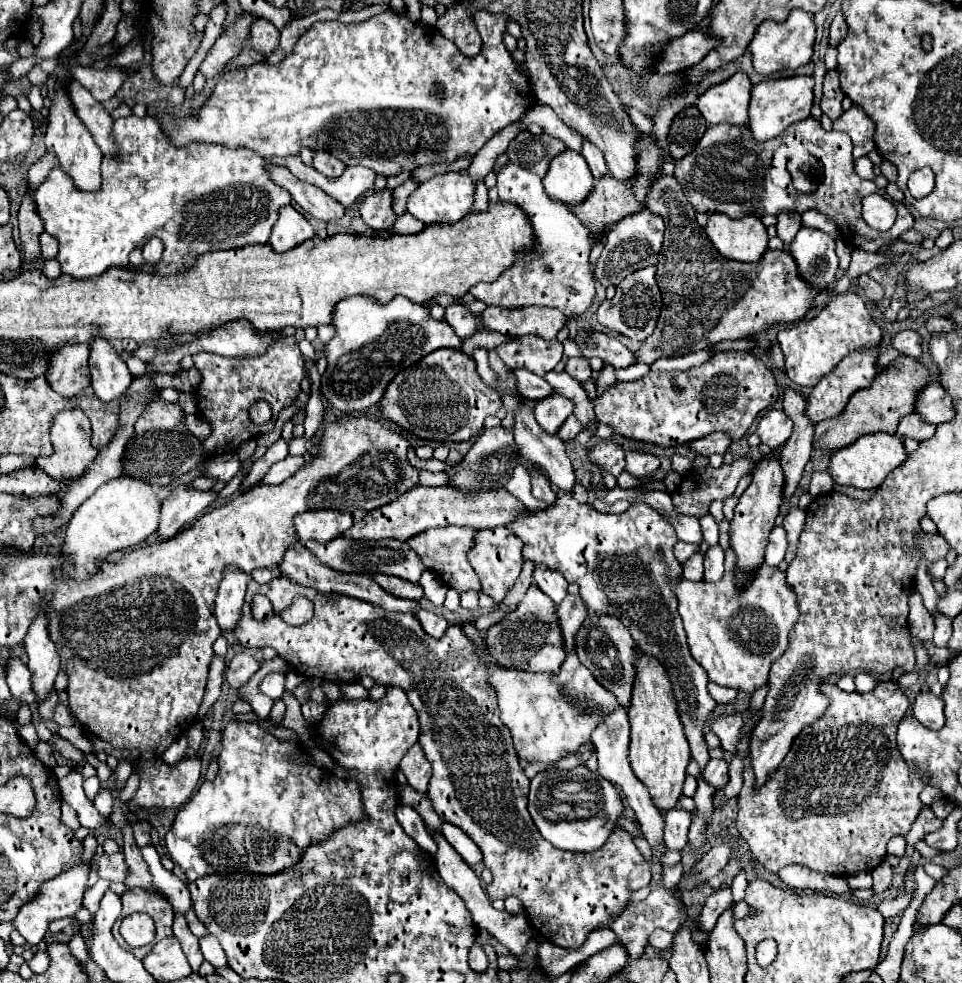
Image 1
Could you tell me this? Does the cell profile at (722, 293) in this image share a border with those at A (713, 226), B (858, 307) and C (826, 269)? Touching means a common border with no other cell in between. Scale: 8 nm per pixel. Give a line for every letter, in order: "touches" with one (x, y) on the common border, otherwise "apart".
A: touches (730, 258)
B: touches (801, 319)
C: touches (800, 273)

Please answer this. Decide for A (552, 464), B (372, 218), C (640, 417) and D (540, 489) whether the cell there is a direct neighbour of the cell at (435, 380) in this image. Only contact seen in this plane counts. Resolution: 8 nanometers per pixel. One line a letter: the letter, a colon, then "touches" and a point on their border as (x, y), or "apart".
A: touches (501, 400)
B: apart
C: apart
D: apart

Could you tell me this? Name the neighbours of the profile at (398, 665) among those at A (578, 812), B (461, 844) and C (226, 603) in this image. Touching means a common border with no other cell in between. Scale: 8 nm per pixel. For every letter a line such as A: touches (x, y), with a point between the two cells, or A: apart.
A: touches (548, 840)
B: touches (468, 836)
C: touches (242, 605)

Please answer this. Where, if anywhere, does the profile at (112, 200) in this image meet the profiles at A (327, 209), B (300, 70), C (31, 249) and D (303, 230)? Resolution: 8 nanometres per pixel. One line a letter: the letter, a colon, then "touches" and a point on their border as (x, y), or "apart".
A: touches (300, 180)
B: touches (223, 145)
C: touches (37, 211)
D: touches (276, 221)

